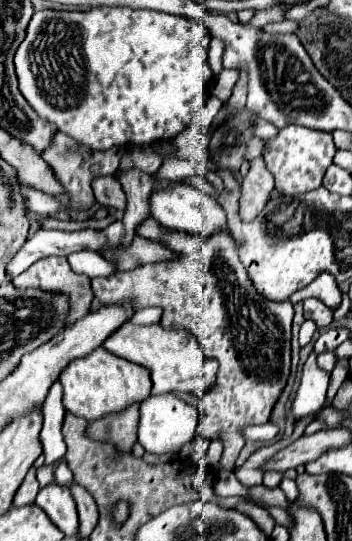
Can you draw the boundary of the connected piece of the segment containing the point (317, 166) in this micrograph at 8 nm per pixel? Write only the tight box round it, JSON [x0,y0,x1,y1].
[264,126,336,196]

